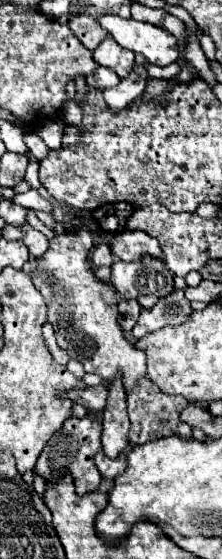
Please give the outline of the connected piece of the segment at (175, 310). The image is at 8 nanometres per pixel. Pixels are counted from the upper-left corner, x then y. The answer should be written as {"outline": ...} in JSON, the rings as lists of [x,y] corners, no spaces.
{"outline":[[[174,289],[172,295],[162,297],[154,309],[142,311],[138,317],[136,327],[132,329],[132,335],[136,339],[142,339],[148,333],[154,333],[166,325],[180,325],[188,315],[192,313],[190,301],[184,297],[182,289]]]}

